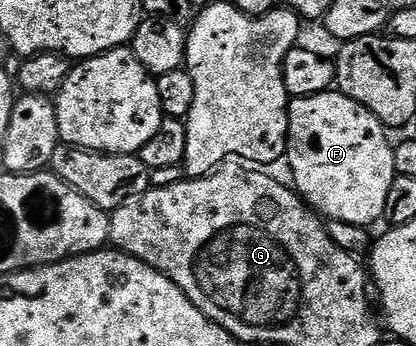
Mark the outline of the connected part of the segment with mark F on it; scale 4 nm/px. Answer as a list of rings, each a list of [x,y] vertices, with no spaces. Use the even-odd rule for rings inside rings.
[[[336,89],[292,99],[289,104],[289,135],[285,141],[287,163],[293,173],[292,185],[322,219],[366,228],[372,227],[372,222],[380,223],[385,217],[387,192],[391,192],[391,184],[398,175],[393,146],[385,134],[388,134],[386,127],[372,112]]]

